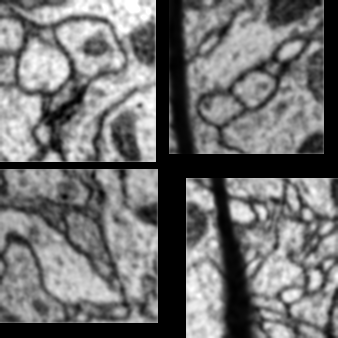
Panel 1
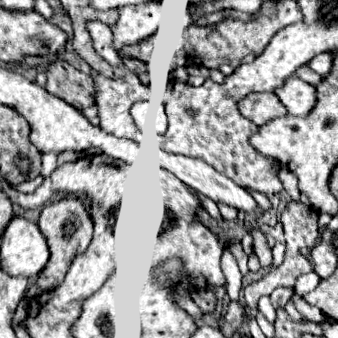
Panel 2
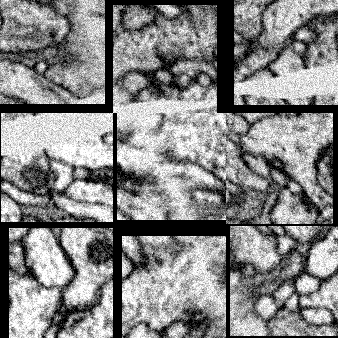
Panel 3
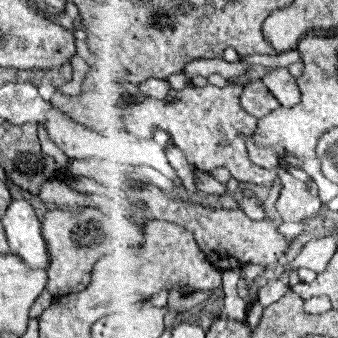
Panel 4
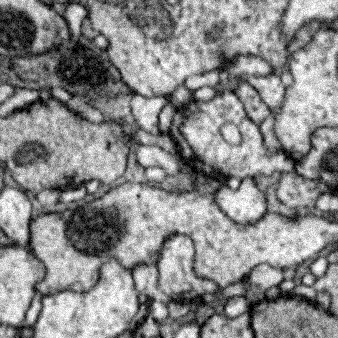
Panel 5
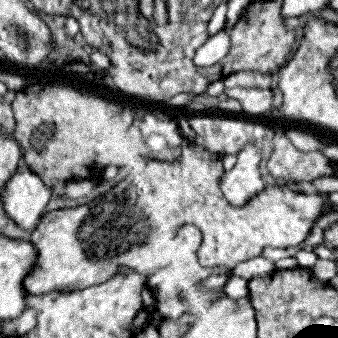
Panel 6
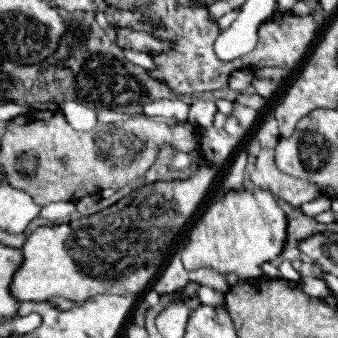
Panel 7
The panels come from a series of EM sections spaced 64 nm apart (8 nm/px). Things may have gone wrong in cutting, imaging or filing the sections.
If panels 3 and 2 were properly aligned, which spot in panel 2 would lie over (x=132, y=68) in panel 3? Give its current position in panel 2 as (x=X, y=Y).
(x=140, y=73)

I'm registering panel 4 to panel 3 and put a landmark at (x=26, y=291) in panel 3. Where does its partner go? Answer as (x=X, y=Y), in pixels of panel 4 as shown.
(x=11, y=277)

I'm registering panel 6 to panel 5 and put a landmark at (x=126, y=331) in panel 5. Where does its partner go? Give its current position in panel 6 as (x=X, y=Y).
(x=130, y=324)

